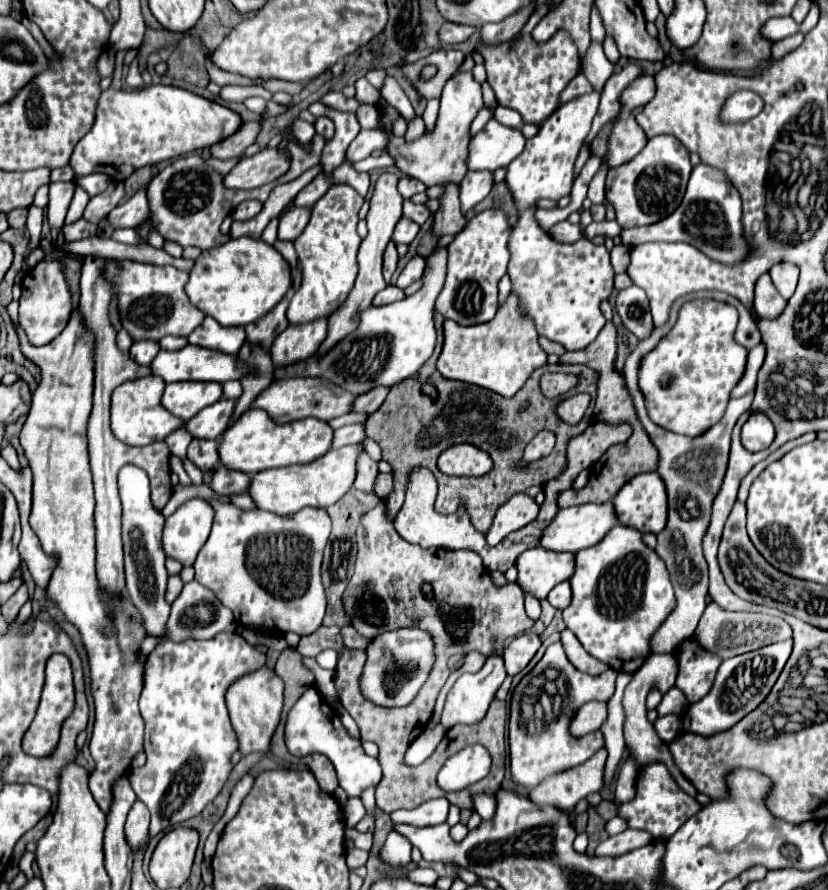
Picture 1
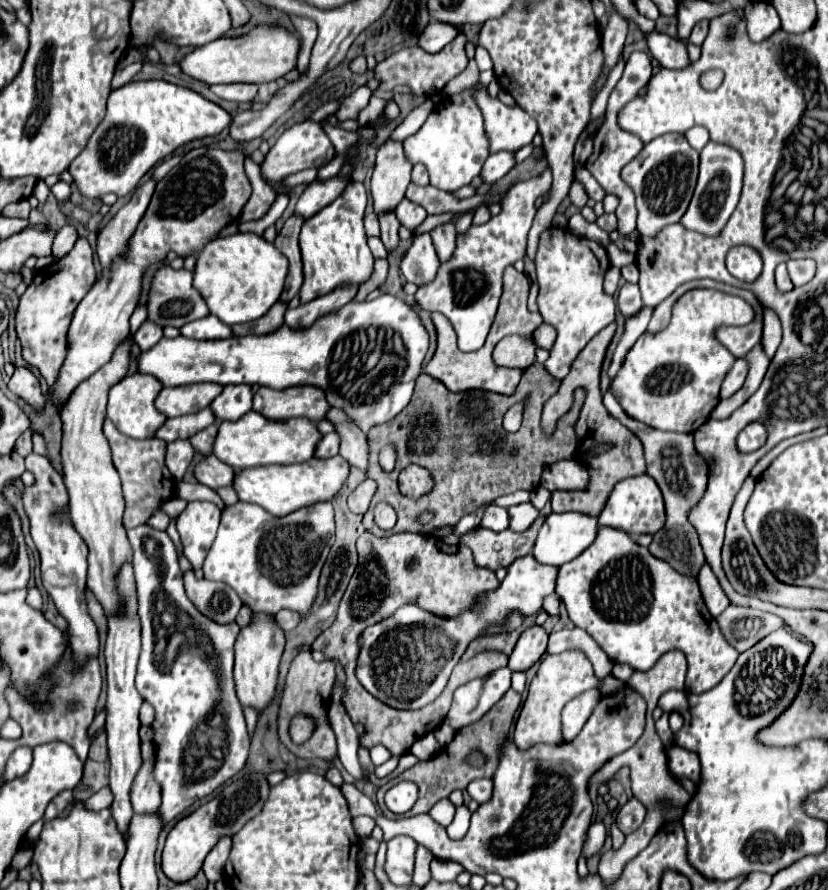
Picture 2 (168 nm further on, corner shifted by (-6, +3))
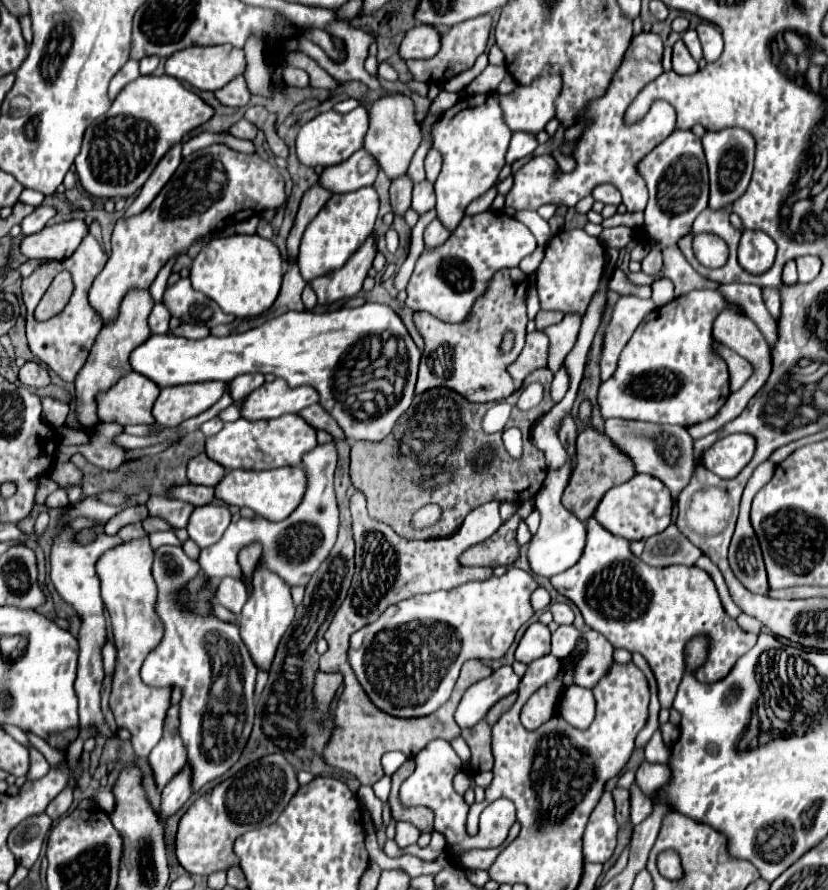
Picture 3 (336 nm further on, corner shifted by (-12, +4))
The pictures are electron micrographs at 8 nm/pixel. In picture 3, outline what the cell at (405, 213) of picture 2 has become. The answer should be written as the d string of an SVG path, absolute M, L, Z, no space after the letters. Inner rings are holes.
M425 181L419 183L417 187L413 187L413 203L411 209L417 211L419 215L435 209L435 193L433 193L433 183Z

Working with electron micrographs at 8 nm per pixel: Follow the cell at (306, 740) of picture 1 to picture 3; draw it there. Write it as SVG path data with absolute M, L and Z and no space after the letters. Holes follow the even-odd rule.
M383 775L383 777L373 785L373 791L375 791L375 795L377 795L381 801L387 801L389 787L391 787L391 777L389 777L389 775Z

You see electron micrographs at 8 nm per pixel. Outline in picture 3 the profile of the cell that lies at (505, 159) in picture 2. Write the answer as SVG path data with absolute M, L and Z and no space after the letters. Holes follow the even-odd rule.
M517 131L511 137L511 143L509 143L509 149L507 149L507 155L505 155L505 163L513 165L517 159L531 155L535 149L537 149L537 139L525 135L523 131Z

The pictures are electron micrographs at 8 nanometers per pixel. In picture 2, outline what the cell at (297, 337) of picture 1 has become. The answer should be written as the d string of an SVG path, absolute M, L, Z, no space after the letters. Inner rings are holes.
M343 284L343 288L335 288L335 292L329 292L327 296L319 296L307 304L301 304L297 308L291 308L285 312L285 322L293 328L307 328L311 326L319 316L329 314L345 306L355 298L355 284Z

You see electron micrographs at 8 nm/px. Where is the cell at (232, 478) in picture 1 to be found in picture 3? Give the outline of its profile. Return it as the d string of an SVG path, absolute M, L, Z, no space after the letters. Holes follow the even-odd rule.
M201 453L189 461L187 477L191 483L197 485L217 485L225 477L225 467L217 465L213 459Z

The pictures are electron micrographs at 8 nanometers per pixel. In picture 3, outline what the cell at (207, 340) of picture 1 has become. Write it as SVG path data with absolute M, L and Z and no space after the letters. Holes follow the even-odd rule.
M179 325L173 335L181 335L181 337L187 337L187 339L205 339L209 337L209 329L205 325Z

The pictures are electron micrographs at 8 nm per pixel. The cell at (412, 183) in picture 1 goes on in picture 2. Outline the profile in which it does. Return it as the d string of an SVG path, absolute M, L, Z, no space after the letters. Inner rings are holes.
M415 164L413 166L413 174L411 180L419 186L427 186L429 184L429 176L427 176L427 168L423 168L423 164Z

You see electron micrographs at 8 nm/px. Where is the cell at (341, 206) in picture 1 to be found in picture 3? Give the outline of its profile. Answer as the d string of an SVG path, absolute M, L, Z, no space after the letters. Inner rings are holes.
M363 187L353 193L333 195L319 215L307 225L301 249L299 249L299 271L305 283L311 283L317 277L325 277L337 269L341 269L349 257L365 243L365 239L373 233L373 225L379 211L379 197L373 187Z

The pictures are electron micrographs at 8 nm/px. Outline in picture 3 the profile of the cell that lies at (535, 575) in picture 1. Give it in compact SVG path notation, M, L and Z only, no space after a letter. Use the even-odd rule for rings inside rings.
M511 567L503 577L491 577L487 581L473 581L453 591L435 591L427 595L415 595L389 607L375 623L359 629L351 635L349 663L363 685L369 699L385 713L397 717L423 717L439 709L453 691L459 677L459 669L469 659L497 659L507 653L515 633L533 617L531 593L539 587L529 571Z

